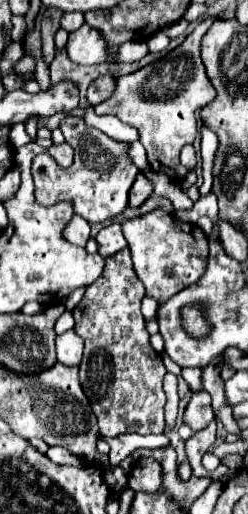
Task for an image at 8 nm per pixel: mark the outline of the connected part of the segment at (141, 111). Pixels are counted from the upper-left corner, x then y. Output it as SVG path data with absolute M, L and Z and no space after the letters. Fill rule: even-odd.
M214 17L200 21L200 25L196 25L196 29L184 39L184 43L166 53L162 59L138 69L136 73L116 77L116 89L112 97L94 107L96 115L116 115L120 121L136 127L140 131L140 143L148 153L150 167L172 179L184 179L186 175L186 169L180 165L178 155L184 145L196 139L196 111L200 111L216 97L216 91L208 81L200 57L202 37L212 23Z

